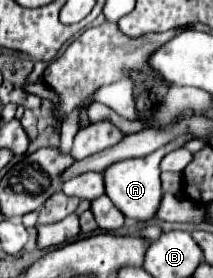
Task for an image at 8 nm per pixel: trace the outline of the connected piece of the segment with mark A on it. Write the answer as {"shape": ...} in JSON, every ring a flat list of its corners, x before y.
{"shape":[[184,133,178,140,170,142,168,145,161,147,158,151,146,155,146,157,138,157,138,159,130,159,130,161,122,161,118,165,110,165,110,169,104,171,104,181,106,181,106,195,112,199,112,203,134,223,148,223,156,217,160,201,162,201,162,181,160,181,160,159,176,149,181,148,186,142,196,139,190,133]]}

